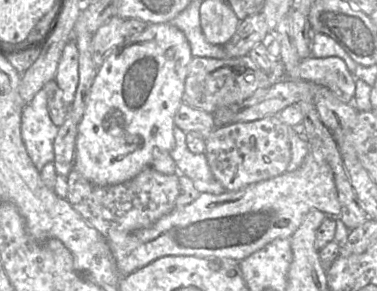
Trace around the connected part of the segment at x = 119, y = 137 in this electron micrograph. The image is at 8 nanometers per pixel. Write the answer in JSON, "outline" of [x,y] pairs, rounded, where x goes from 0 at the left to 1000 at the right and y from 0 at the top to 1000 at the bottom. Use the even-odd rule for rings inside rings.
{"outline":[[[446,79],[398,82],[374,113],[332,131],[326,148],[308,165],[279,213],[257,237],[249,282],[228,330],[225,381],[215,416],[207,426],[207,460],[199,502],[199,546],[194,560],[196,584],[220,612],[260,639],[292,639],[329,629],[361,608],[382,581],[406,581],[403,546],[414,522],[454,522],[464,505],[462,467],[462,402],[475,368],[485,354],[483,333],[491,306],[491,275],[501,244],[501,220],[515,196],[507,182],[504,151],[488,113]]]}

